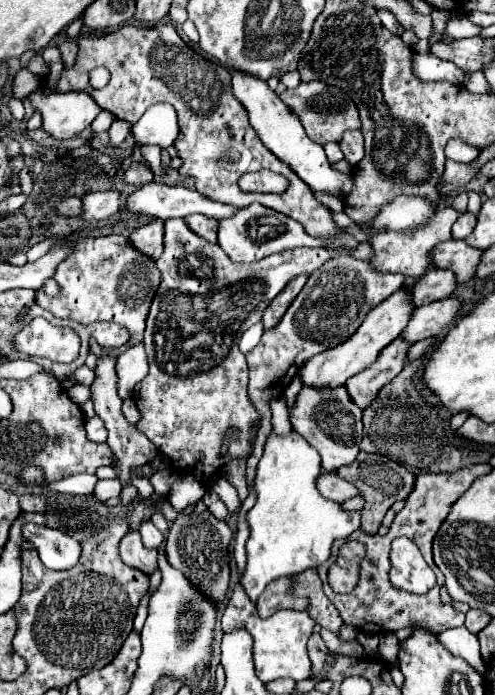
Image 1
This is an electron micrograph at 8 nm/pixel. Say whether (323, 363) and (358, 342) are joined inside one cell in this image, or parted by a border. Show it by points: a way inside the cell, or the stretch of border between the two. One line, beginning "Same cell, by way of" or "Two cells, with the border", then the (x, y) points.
Same cell, by way of (340, 360)

